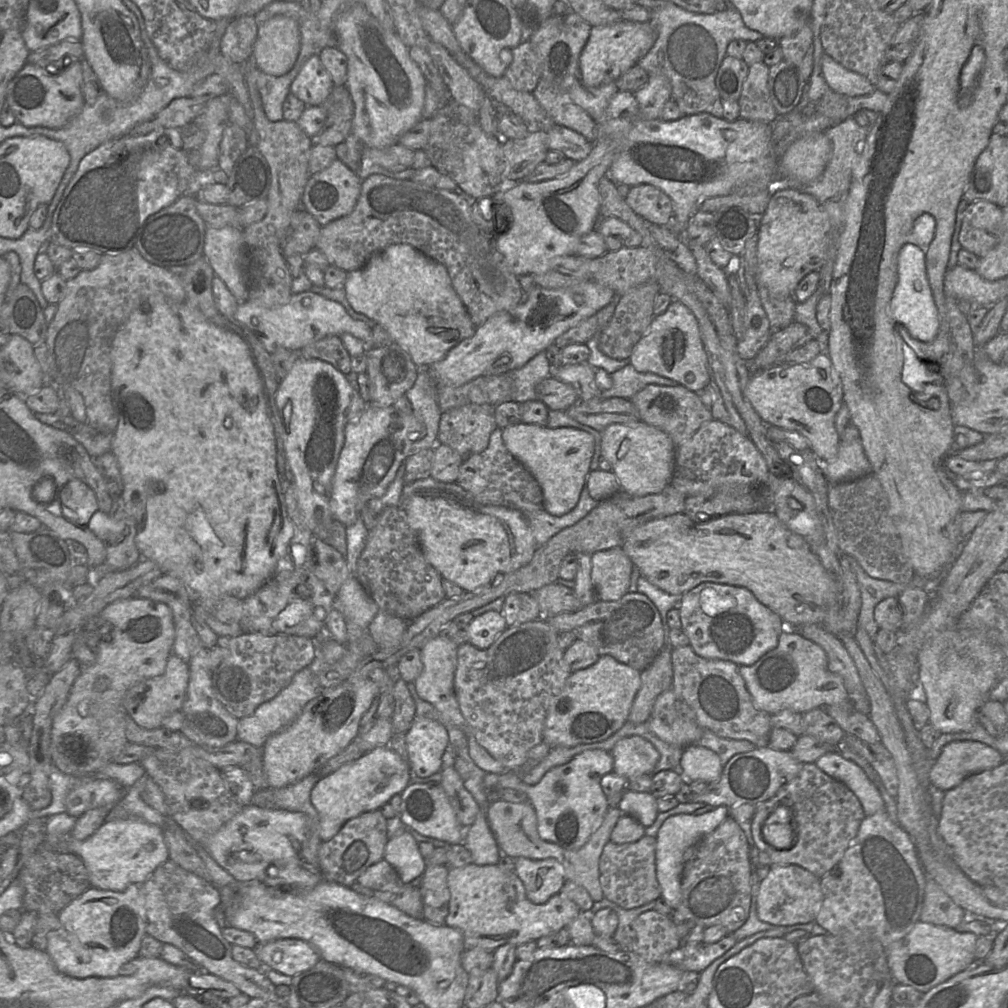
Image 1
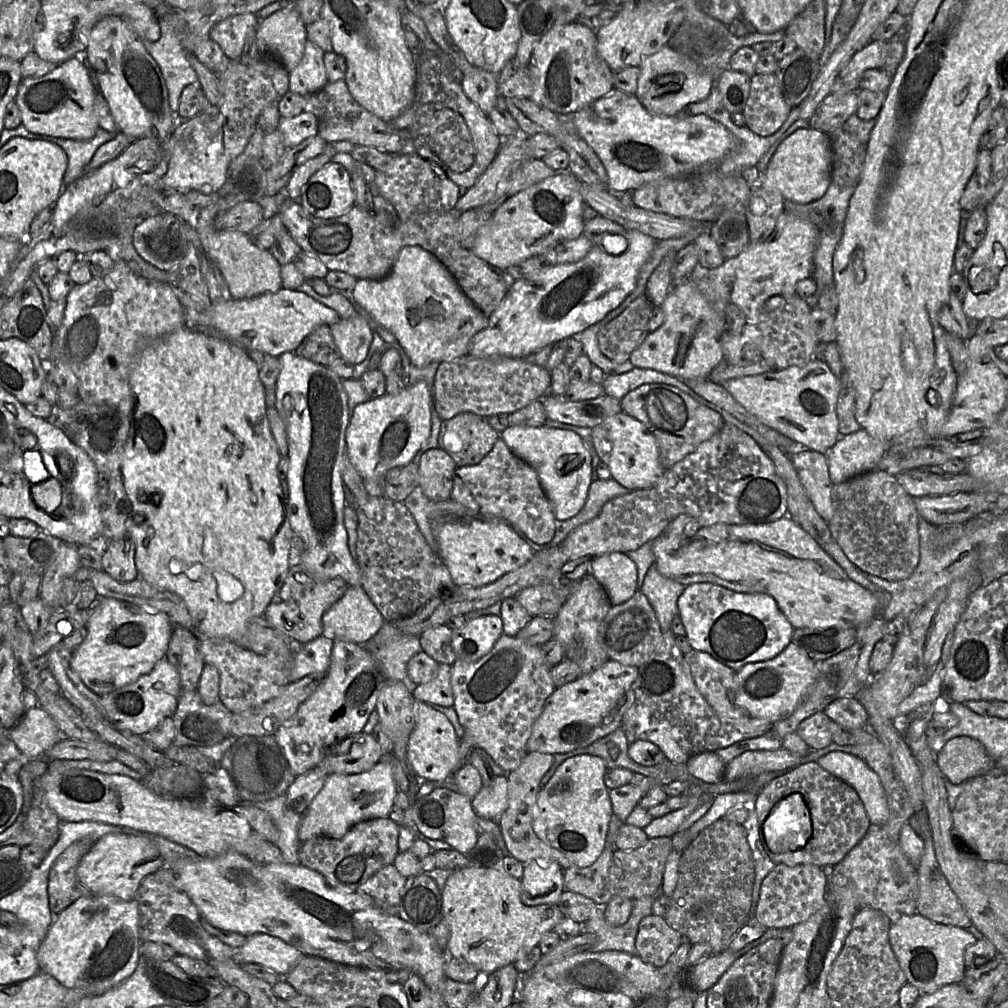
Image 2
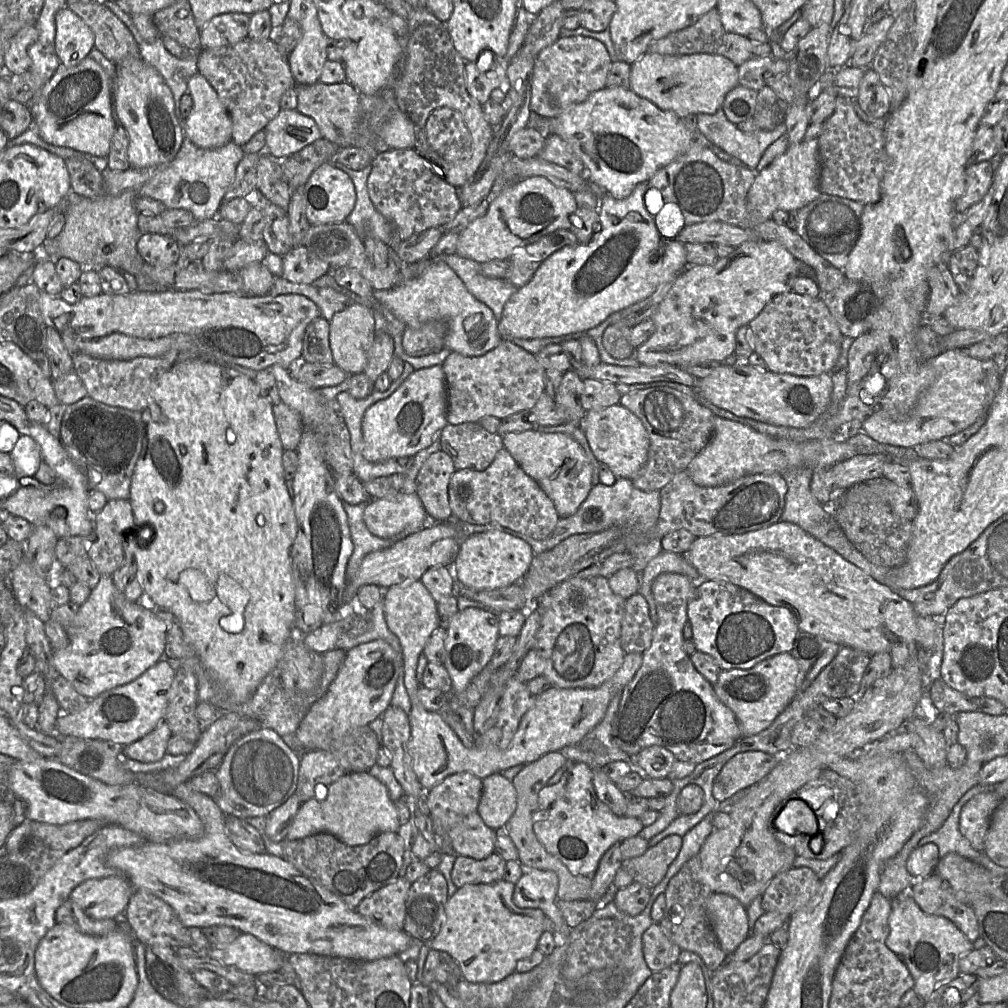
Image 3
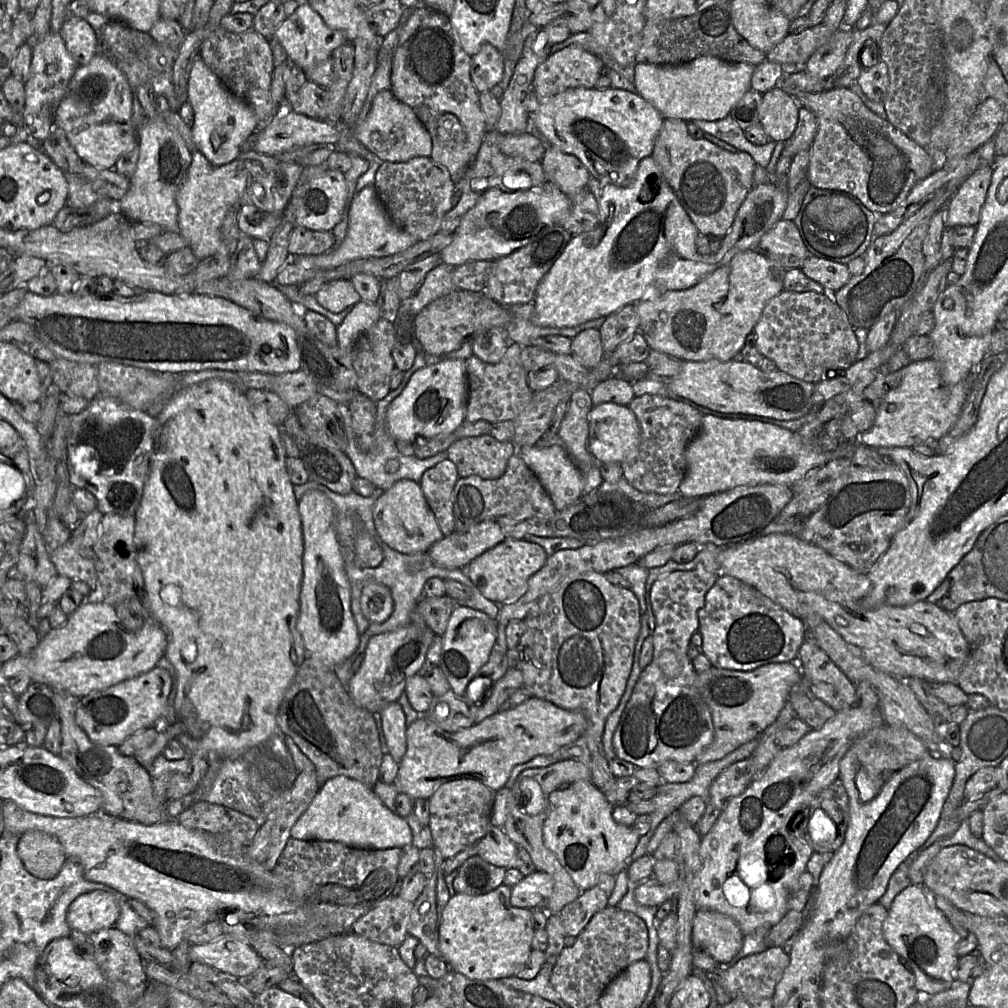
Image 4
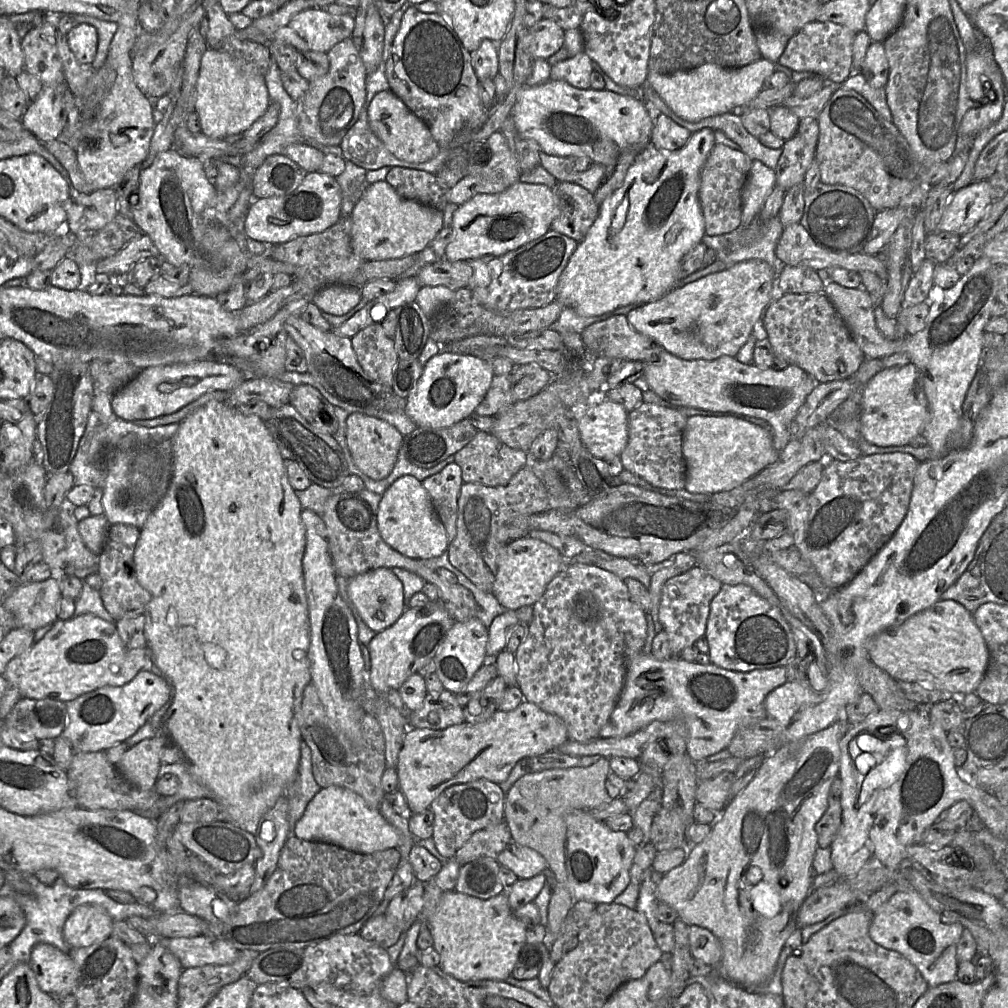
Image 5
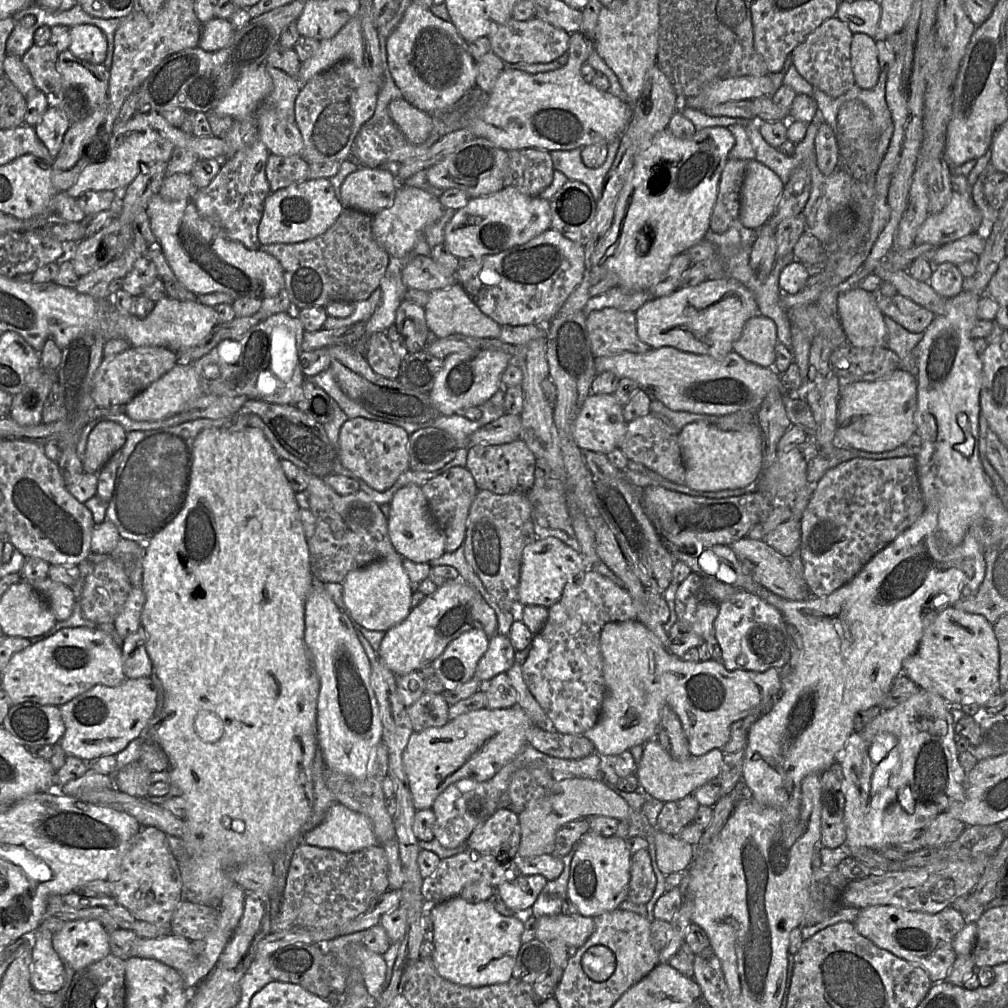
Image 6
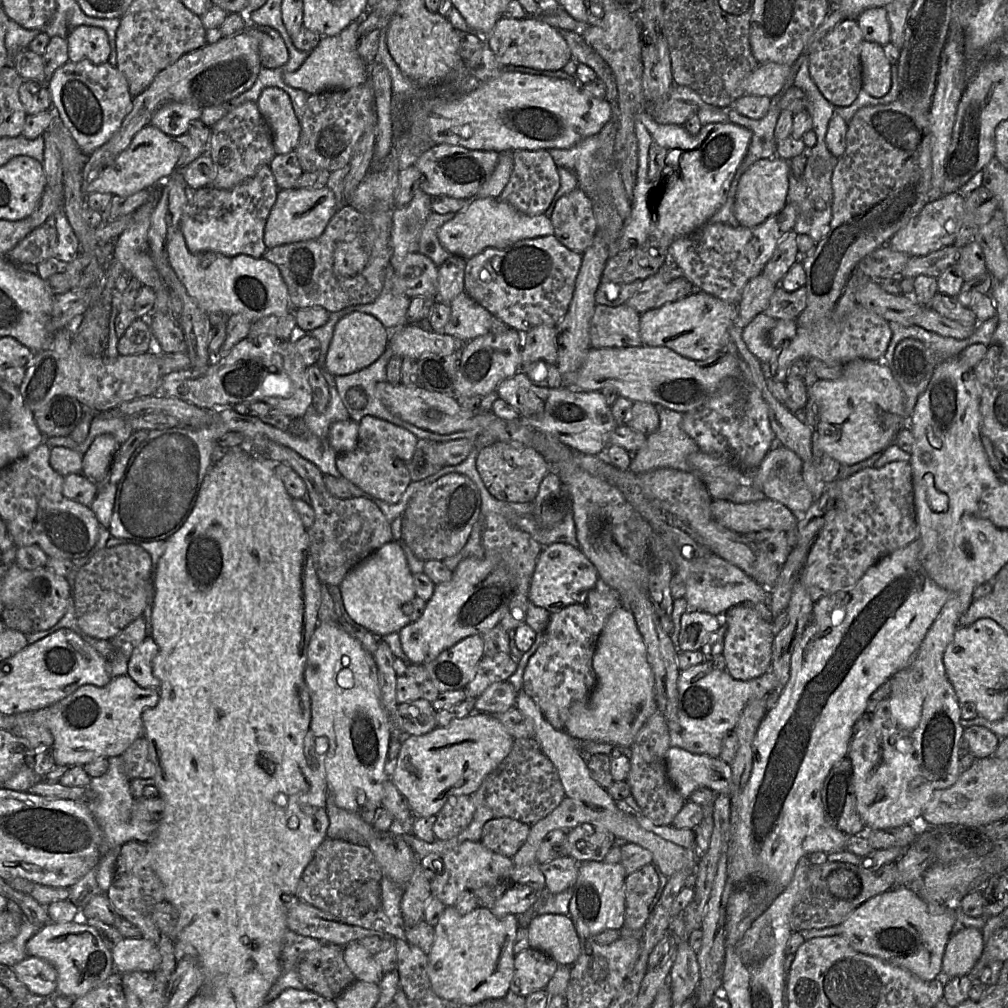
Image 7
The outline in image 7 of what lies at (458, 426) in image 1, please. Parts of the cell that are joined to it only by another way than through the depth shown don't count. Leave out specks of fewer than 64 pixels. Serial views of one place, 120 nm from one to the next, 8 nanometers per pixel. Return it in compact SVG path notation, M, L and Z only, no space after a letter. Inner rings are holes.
M496 441L479 450L476 468L488 491L498 500L510 503L532 502L539 485L551 467L534 448L516 442Z

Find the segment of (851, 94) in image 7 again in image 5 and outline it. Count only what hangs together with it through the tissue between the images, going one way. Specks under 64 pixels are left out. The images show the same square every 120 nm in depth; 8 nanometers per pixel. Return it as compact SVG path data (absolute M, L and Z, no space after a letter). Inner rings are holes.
M813 21L805 24L792 36L778 59L778 64L793 71L805 71L833 83L843 83L854 71L852 45L856 33L831 21Z

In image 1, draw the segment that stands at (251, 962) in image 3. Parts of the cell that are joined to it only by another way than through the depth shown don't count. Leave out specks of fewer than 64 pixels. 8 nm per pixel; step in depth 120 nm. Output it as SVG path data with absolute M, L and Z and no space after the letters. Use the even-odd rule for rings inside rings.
M278 939L254 948L257 958L272 970L293 977L314 967L320 956L307 942L299 939Z

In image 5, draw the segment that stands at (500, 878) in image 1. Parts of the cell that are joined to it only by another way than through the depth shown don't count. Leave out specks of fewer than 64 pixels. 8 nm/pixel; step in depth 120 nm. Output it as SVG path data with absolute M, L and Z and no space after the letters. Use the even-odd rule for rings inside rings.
M506 889L482 900L457 891L444 892L436 910L427 920L434 949L440 955L439 967L460 981L506 981L512 975L526 941L526 925L513 914Z

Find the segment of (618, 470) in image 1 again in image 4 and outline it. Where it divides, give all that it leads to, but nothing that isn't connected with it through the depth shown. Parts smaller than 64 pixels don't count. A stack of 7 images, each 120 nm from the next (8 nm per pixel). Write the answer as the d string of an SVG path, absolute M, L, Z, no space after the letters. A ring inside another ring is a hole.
M615 403L593 405L588 413L588 447L598 464L621 464L627 459L634 458L640 440L639 422L628 406Z

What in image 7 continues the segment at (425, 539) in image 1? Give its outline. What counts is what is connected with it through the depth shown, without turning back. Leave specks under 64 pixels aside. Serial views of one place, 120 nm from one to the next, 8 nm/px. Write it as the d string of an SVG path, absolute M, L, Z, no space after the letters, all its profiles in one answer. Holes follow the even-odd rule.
M552 543L542 548L531 578L528 599L534 605L556 613L568 605L580 602L599 579L595 566L579 548L565 543Z

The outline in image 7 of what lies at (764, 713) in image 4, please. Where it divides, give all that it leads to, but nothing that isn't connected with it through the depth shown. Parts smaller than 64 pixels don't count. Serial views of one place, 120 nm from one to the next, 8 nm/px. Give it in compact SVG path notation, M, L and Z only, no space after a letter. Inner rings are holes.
M620 607L610 614L598 637L593 656L596 685L590 696L575 702L564 731L578 741L630 748L640 729L657 710L655 678L647 648L633 614ZM711 662L681 670L677 680L678 708L675 721L667 724L671 746L692 754L720 757L722 742L729 730L735 728L740 715L749 701L764 698L775 688L771 670L751 680L739 680L726 670L712 667Z

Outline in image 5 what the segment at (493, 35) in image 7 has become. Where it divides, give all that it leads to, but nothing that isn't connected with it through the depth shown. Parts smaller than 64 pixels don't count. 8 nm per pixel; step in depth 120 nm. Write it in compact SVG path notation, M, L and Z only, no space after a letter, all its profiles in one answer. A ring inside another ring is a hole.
M542 19L529 28L532 56L536 60L548 60L564 46L565 34L555 21Z

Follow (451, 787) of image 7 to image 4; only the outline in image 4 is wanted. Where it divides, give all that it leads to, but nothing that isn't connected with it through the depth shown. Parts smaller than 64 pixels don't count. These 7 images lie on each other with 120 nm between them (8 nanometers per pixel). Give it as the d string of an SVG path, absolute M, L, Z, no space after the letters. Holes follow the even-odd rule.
M531 697L518 706L504 707L483 721L474 723L472 727L456 732L447 732L420 715L407 727L406 752L398 764L396 784L400 792L405 793L412 801L419 798L428 800L440 785L460 778L477 780L493 791L497 791L505 787L516 765L536 756L552 754L577 740L584 734L586 728L587 719L583 712L563 709L537 697Z

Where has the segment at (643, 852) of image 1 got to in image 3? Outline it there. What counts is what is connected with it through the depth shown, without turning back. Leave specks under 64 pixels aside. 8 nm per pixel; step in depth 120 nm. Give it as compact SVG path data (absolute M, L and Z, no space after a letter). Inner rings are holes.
M673 834L650 846L642 855L623 860L622 865L631 874L634 882L654 888L664 878L681 846L682 837Z

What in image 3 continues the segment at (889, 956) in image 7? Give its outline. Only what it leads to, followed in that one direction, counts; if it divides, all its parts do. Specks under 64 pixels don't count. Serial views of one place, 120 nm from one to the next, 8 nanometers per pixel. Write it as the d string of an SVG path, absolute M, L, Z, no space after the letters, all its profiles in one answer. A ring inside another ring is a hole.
M905 889L892 901L892 912L889 917L890 932L886 938L886 946L896 954L908 968L914 980L913 989L925 1001L942 985L953 981L959 974L959 961L974 949L974 945L949 919L942 916L930 915L921 910L914 901L913 890Z

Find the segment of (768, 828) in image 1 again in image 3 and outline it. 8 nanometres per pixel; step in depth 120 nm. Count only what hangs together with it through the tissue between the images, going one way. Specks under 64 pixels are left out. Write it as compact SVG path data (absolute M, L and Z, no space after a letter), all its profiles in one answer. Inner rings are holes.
M803 801L798 803L788 802L774 818L773 827L776 831L796 835L804 833L810 836L816 836L811 833L809 815L814 815L813 811Z

